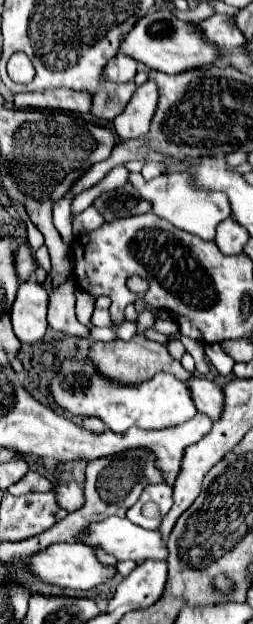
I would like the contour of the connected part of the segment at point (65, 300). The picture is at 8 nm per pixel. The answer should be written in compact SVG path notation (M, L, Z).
M66 281L56 289L50 289L50 305L48 305L48 325L54 331L72 335L72 337L88 337L88 327L80 325L74 313L74 283Z

